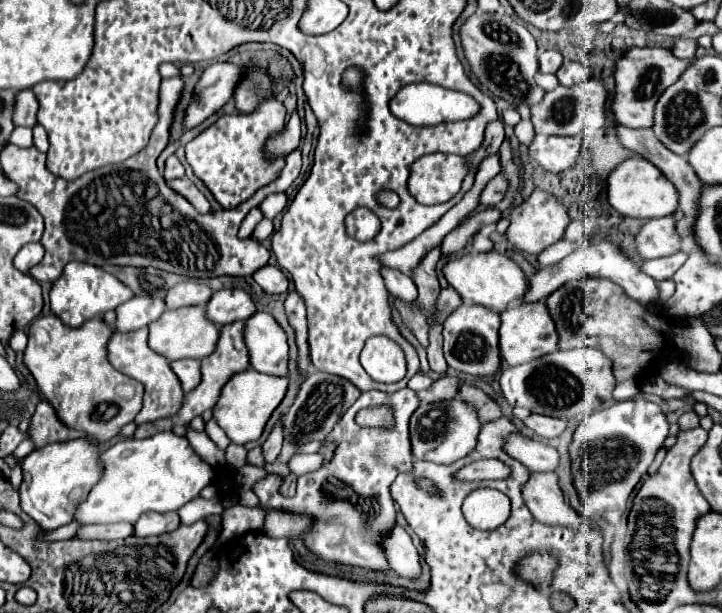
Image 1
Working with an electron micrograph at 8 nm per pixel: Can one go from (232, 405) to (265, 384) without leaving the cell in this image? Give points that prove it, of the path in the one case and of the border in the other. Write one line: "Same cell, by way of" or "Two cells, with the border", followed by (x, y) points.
Same cell, by way of (248, 395)

